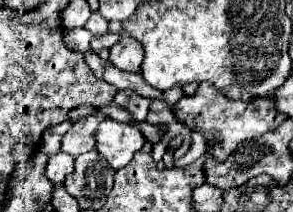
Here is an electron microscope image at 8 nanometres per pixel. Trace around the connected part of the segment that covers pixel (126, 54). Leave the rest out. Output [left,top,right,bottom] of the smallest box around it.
[109,37,143,73]

